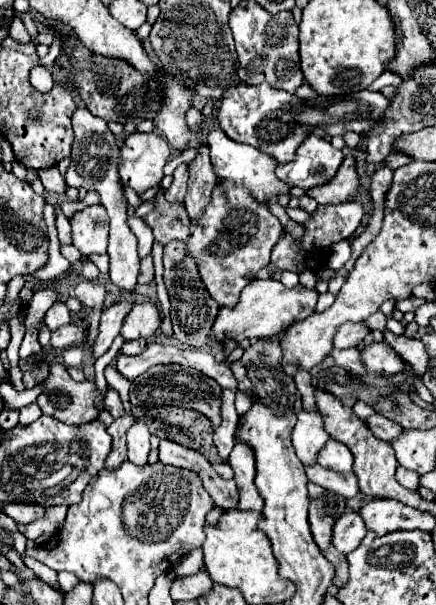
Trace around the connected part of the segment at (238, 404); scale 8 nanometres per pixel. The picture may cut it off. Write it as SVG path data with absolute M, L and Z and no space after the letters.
M237 391L234 404L238 415L243 415L252 406L252 398L246 393Z

